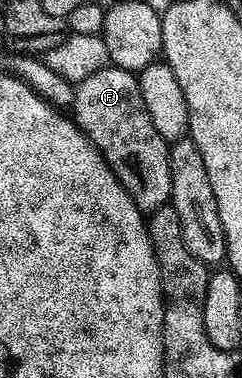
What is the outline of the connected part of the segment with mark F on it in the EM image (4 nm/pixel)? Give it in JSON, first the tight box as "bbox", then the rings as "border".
{"bbox":[70,66,172,214],"border":[[[109,66],[98,70],[98,74],[90,74],[90,78],[75,85],[75,90],[76,93],[70,105],[71,115],[86,134],[86,138],[90,138],[92,145],[104,155],[104,161],[110,166],[110,170],[114,170],[118,182],[122,182],[126,194],[134,198],[140,211],[151,214],[163,204],[169,203],[172,199],[172,179],[168,157],[170,144],[162,138],[162,134],[158,134],[150,114],[146,114],[146,102],[142,102],[139,79],[131,71]]]}

